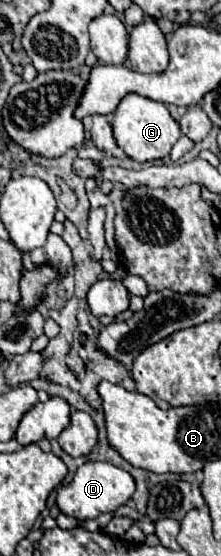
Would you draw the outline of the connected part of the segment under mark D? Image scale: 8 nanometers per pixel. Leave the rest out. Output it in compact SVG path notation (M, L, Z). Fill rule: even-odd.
M88 461L82 467L78 467L72 483L60 487L56 503L64 515L76 517L78 521L84 519L96 519L100 513L114 513L120 505L124 505L134 495L134 479L130 473L122 471L120 467L112 463L98 463Z

